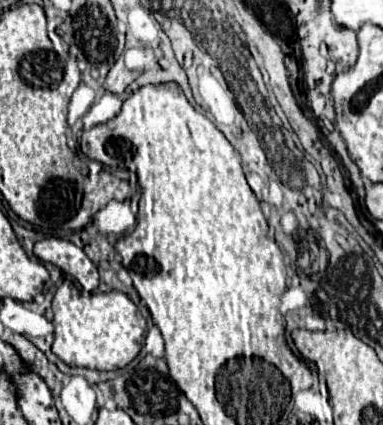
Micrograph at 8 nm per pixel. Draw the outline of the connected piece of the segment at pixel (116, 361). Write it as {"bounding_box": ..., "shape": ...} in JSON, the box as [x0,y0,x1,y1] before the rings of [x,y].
{"bounding_box":[53,279,145,371],"shape":[[[65,279],[53,297],[55,341],[53,353],[69,367],[115,371],[129,365],[145,341],[145,319],[137,305],[123,291],[83,293]]]}

